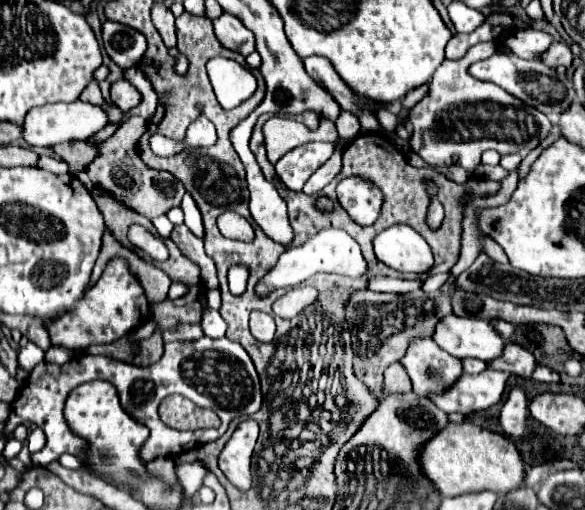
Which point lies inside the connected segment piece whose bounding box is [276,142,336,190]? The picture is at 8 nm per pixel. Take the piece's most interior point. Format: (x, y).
(294, 169)

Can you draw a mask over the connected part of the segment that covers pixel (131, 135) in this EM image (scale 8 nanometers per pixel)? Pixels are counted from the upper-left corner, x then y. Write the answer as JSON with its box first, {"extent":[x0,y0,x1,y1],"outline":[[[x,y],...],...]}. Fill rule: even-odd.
{"extent":[86,116,184,218],"outline":[[[134,116],[126,120],[112,138],[104,140],[98,144],[98,156],[92,160],[86,168],[86,174],[90,176],[92,184],[102,190],[110,190],[120,202],[126,206],[132,206],[136,212],[144,214],[146,218],[156,218],[166,214],[170,208],[180,206],[180,200],[184,196],[184,184],[174,178],[170,172],[164,170],[154,170],[150,168],[138,152],[138,142],[140,136],[146,132],[146,120],[140,116]]]}

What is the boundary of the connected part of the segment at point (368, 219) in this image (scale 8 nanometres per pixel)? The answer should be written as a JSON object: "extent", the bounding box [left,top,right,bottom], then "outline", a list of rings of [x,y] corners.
{"extent":[336,176,384,226],"outline":[[[360,176],[344,178],[336,186],[338,203],[347,211],[354,222],[368,226],[374,224],[380,216],[384,196],[380,188]]]}

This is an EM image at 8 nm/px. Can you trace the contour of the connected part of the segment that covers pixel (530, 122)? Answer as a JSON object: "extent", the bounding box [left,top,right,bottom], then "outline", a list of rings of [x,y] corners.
{"extent":[408,42,552,172],"outline":[[[482,42],[472,46],[472,50],[468,50],[460,60],[444,60],[432,76],[430,92],[412,110],[408,110],[411,137],[418,137],[418,150],[414,152],[430,166],[456,164],[474,172],[484,150],[496,150],[500,154],[516,152],[526,156],[548,136],[552,124],[542,112],[524,104],[500,86],[480,82],[466,72],[472,62],[490,58],[496,48],[496,42]]]}

